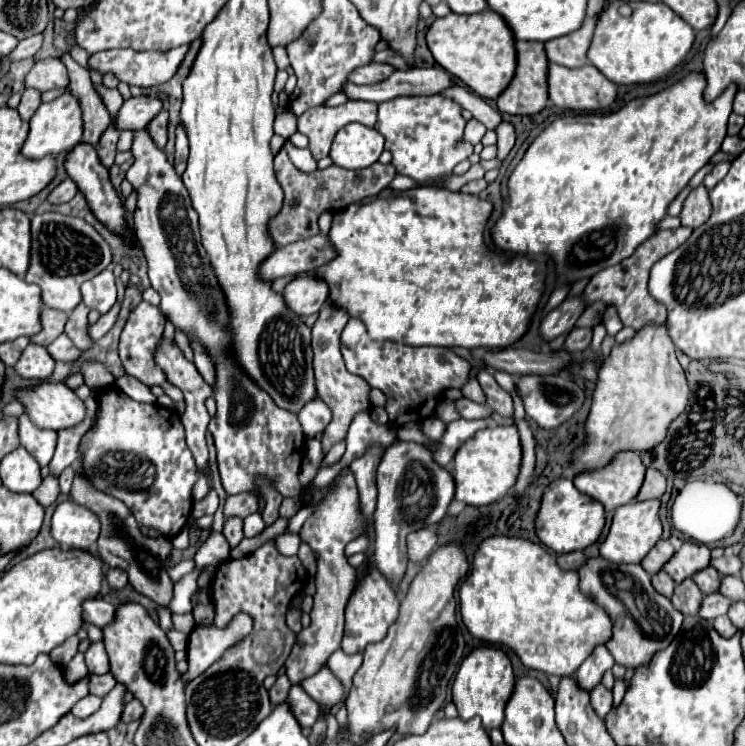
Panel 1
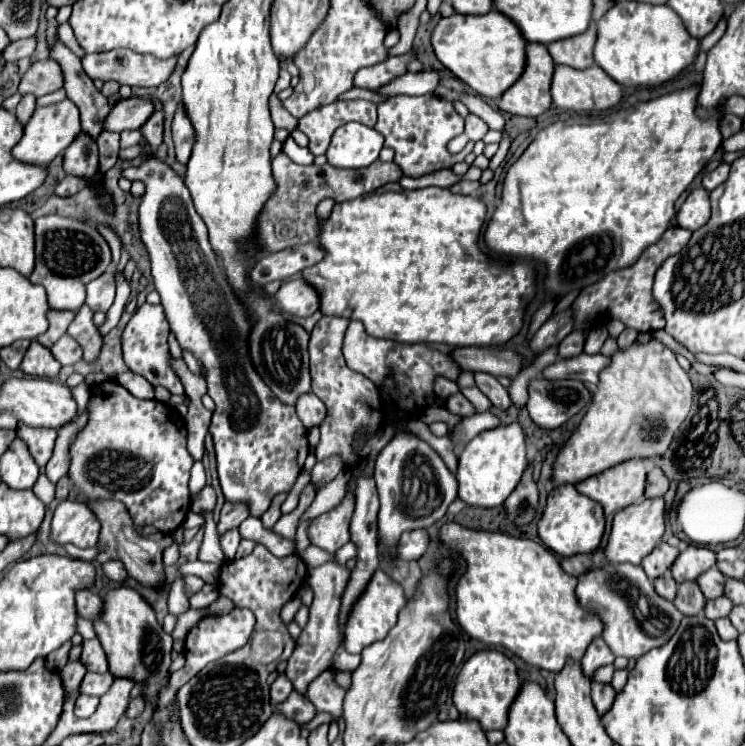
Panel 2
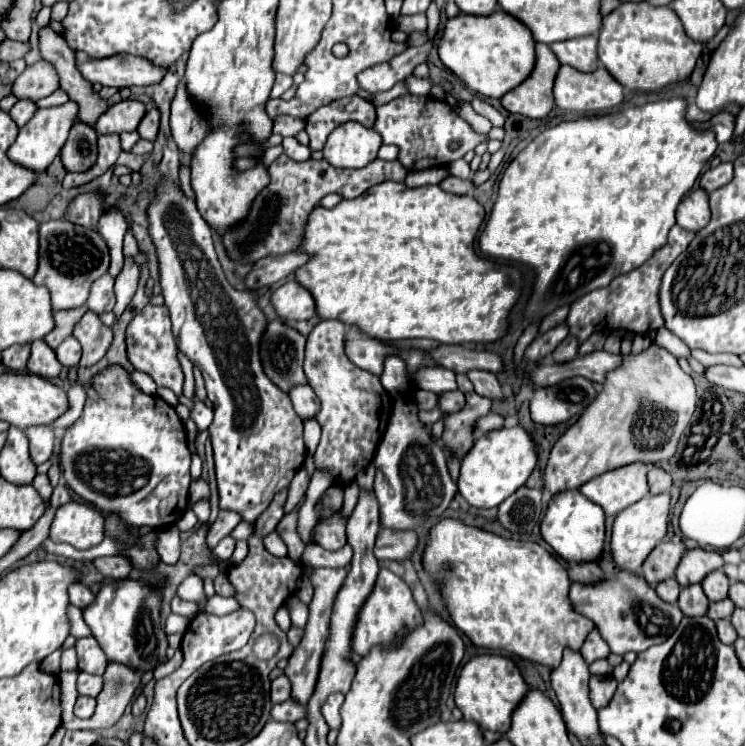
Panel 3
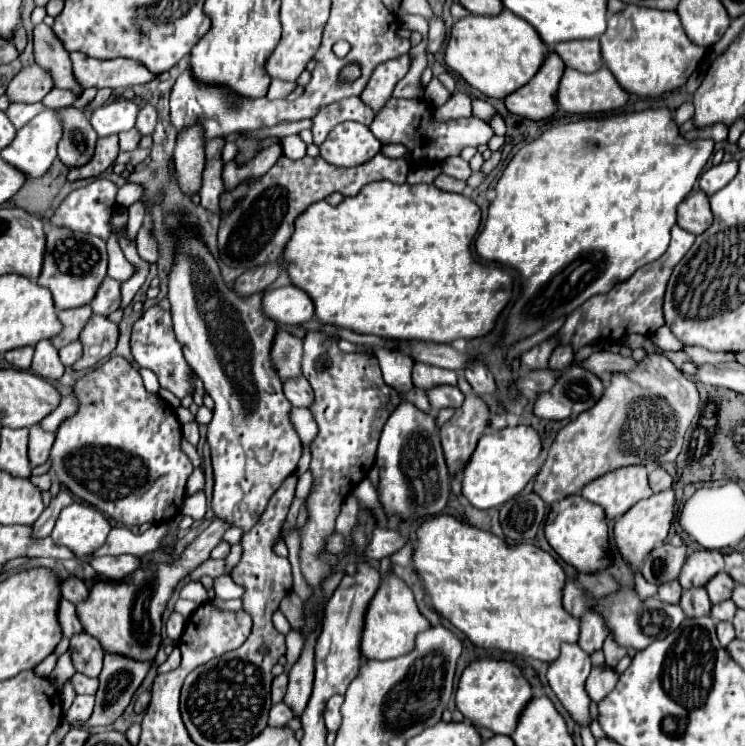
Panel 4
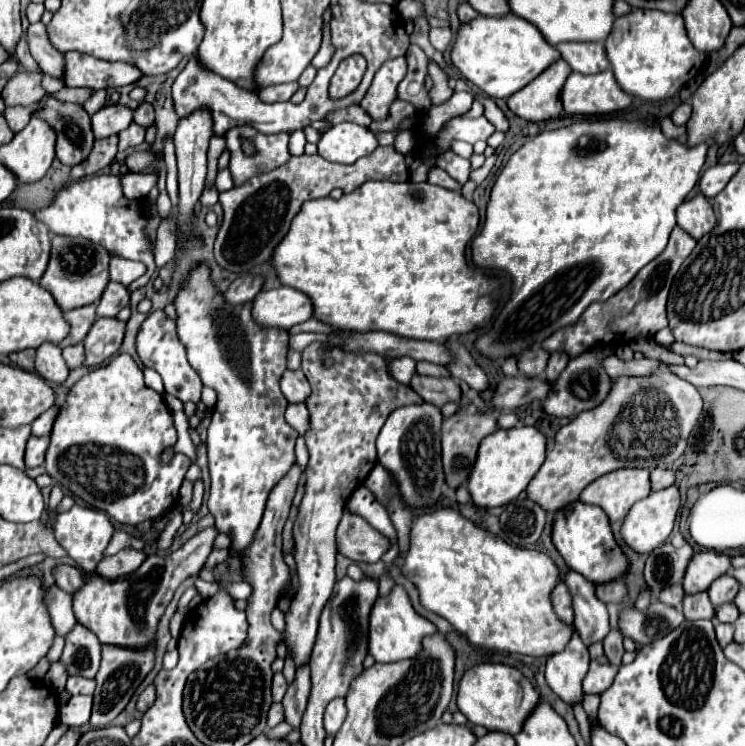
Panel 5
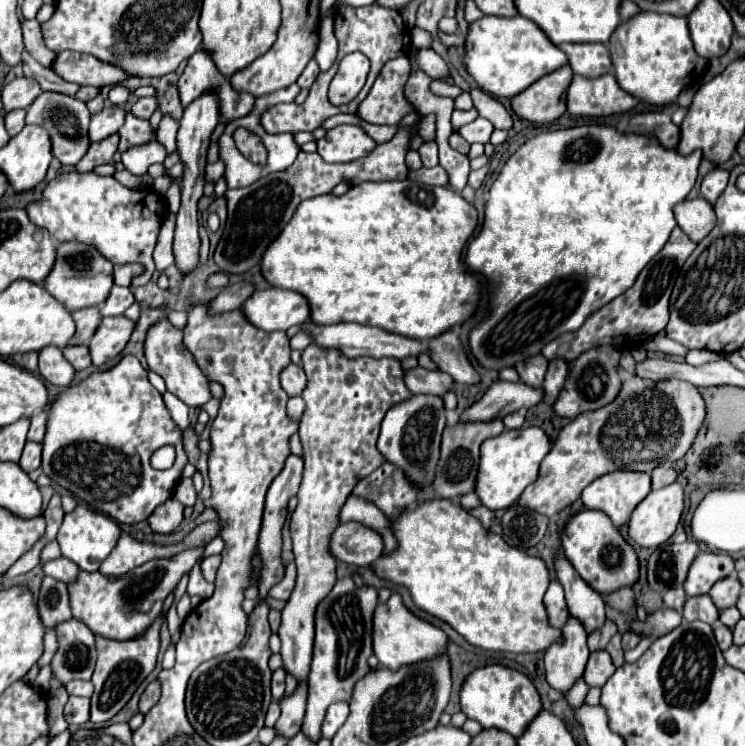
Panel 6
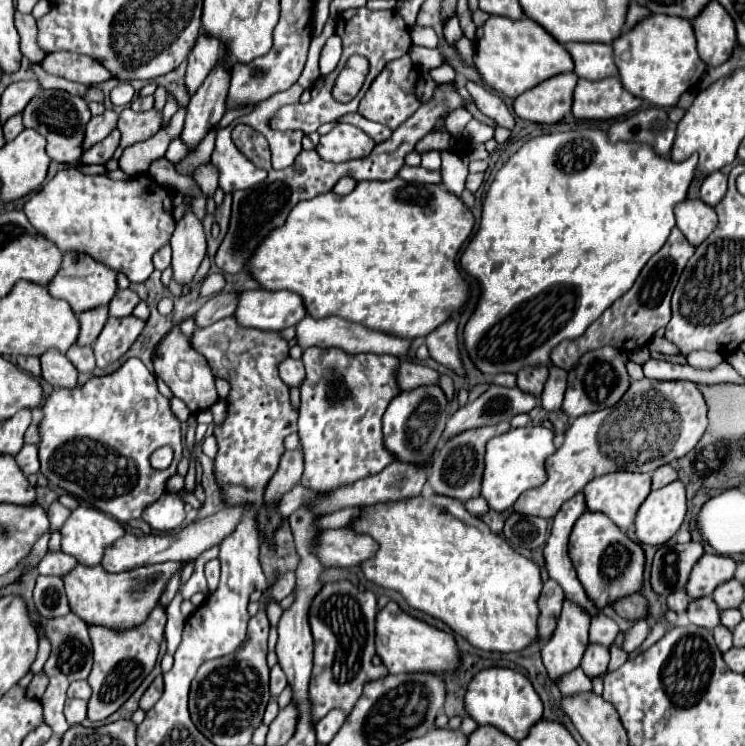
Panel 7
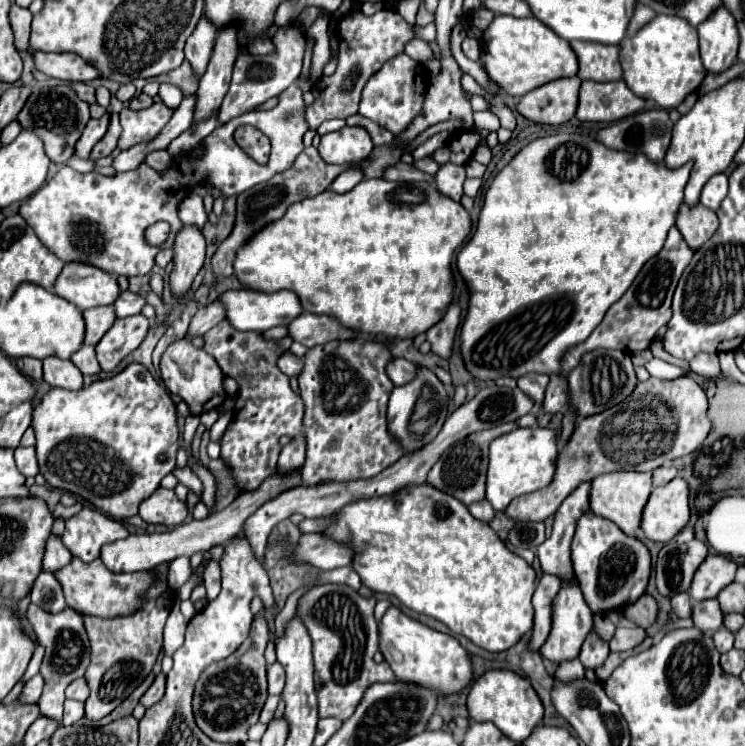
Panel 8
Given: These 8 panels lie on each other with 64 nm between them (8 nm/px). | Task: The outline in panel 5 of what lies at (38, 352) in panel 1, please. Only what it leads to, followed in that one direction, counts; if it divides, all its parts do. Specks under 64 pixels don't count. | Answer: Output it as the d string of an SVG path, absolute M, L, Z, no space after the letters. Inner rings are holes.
M44 342L38 350L36 350L36 372L54 384L64 384L70 368L62 358L62 350L56 344Z

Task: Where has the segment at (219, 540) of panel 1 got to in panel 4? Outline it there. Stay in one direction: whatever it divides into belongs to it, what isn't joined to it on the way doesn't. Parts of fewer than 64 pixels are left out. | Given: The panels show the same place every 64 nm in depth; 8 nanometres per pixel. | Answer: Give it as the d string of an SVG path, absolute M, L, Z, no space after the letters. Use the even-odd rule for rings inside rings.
M198 490L196 494L192 494L192 496L188 496L184 500L182 514L188 514L188 516L192 516L196 520L204 518L204 514L206 514L206 496L204 496L202 490Z

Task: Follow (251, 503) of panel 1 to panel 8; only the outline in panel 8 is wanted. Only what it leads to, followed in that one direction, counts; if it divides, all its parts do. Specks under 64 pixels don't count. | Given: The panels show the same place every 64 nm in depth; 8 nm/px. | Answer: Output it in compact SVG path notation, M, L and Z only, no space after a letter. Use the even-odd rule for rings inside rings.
M72 558L70 564L56 570L54 576L62 584L66 604L80 614L94 614L94 616L126 616L134 612L140 604L140 594L152 584L152 572L136 572L136 574L112 574L102 560L94 560L84 564L82 560Z

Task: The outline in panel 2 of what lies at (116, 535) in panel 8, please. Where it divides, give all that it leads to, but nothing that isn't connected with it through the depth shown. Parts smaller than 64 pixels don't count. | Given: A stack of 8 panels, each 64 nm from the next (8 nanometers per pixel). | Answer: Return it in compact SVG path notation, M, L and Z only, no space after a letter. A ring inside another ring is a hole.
M64 500L54 510L50 540L56 544L74 544L78 548L92 548L100 538L100 522L84 502Z

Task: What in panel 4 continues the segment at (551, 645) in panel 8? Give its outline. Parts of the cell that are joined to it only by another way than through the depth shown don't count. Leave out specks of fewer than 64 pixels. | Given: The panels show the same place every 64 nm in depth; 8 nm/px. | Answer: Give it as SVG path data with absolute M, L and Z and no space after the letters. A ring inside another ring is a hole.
M564 644L556 662L548 666L548 684L570 712L578 724L588 724L588 704L590 698L584 690L584 682L590 674L590 656L580 648L580 644Z

